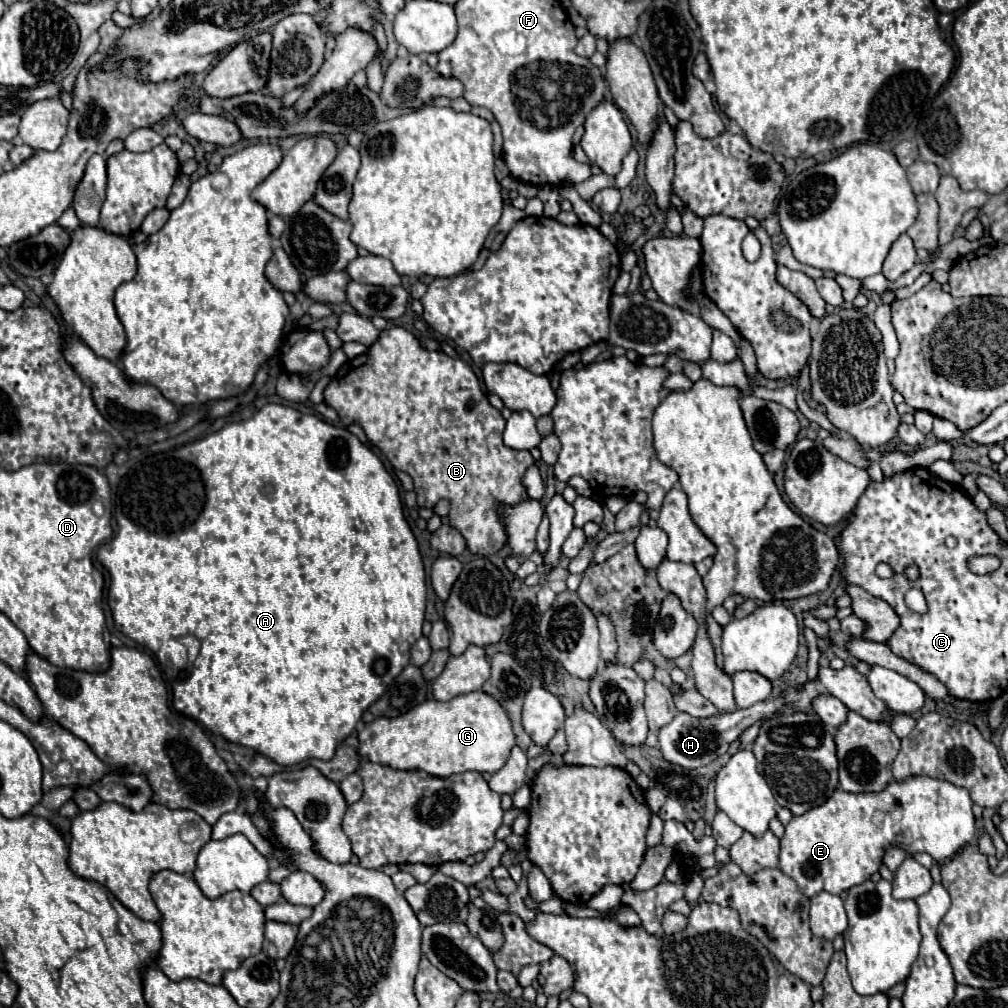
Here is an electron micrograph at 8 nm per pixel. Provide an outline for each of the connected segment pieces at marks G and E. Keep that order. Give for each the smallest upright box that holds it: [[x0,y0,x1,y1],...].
[[359,691,517,777],[779,777,975,899]]

